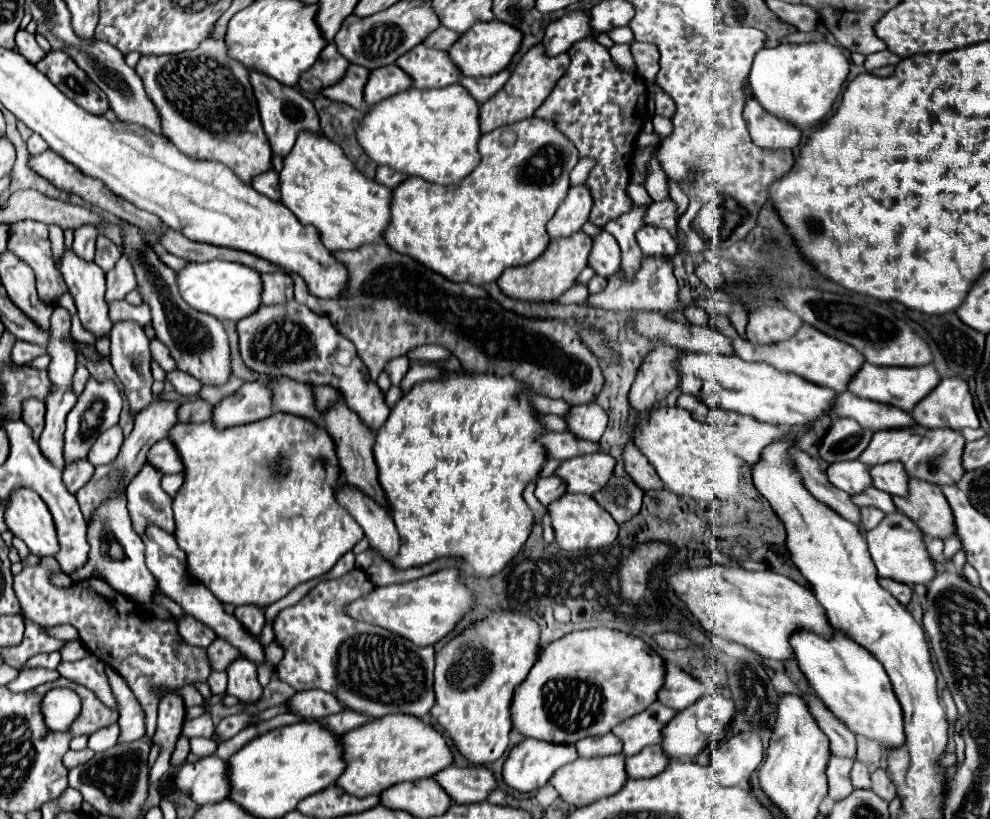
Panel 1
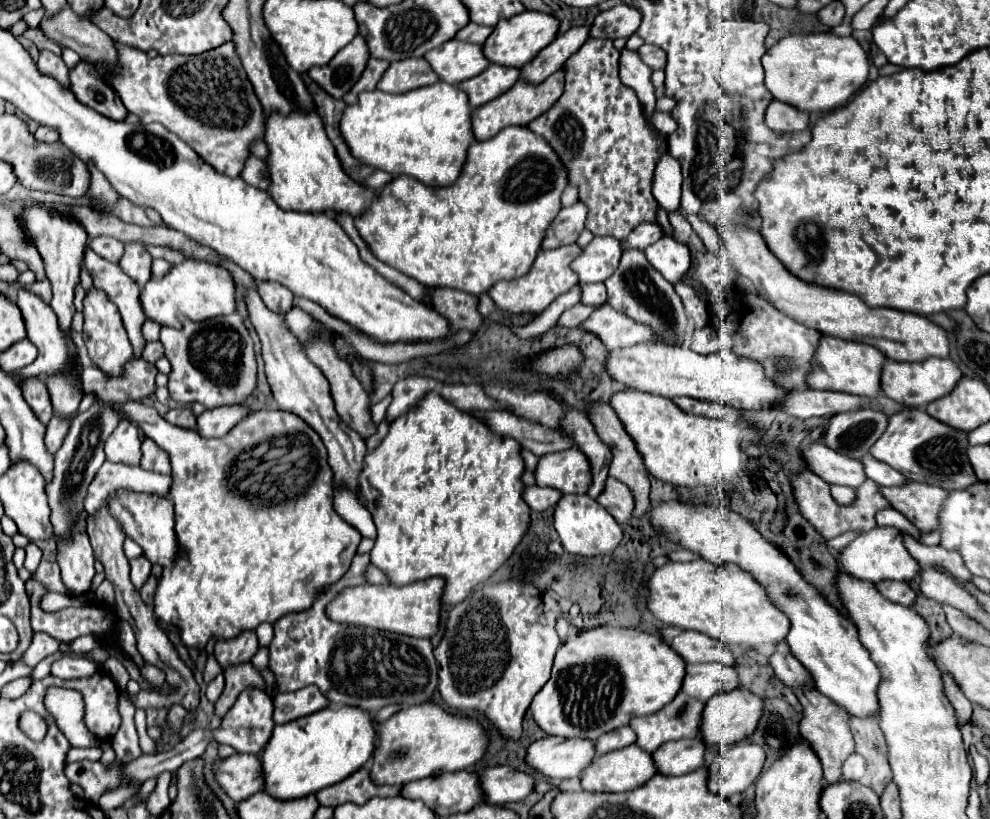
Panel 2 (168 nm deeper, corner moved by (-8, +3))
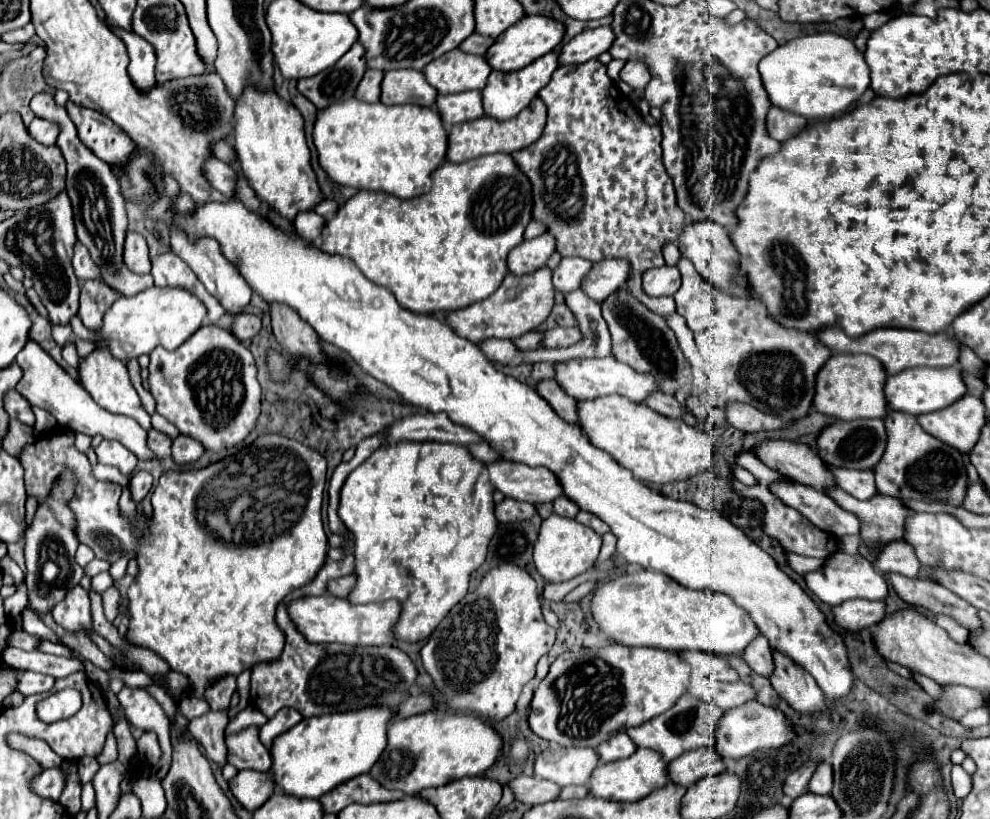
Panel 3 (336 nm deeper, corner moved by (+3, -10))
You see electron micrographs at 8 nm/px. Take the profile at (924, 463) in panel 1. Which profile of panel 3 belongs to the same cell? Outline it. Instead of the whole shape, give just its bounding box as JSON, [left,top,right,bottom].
[875,411,967,505]

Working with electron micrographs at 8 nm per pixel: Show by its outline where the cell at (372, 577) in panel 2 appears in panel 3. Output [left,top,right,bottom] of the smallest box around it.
[327,575,355,597]

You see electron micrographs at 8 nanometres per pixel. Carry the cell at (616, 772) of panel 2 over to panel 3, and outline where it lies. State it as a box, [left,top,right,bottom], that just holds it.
[591,749,671,801]

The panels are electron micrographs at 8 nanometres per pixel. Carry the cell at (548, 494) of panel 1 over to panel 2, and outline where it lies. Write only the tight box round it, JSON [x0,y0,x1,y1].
[524,486,562,512]

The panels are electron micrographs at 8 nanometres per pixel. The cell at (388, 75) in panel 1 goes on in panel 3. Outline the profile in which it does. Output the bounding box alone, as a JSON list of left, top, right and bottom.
[381,69,437,107]

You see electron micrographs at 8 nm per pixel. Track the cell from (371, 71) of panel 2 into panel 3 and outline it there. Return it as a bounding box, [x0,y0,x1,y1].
[355,69,385,103]

